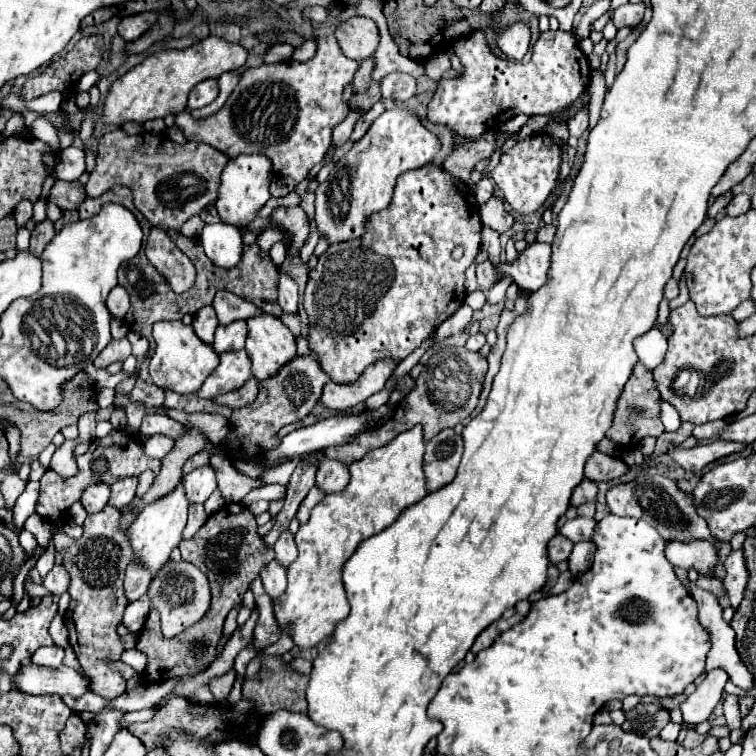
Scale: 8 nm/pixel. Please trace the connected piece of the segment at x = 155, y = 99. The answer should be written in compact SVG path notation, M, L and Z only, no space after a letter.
M206 37L204 41L188 49L164 49L156 55L148 55L140 65L130 69L126 75L116 79L104 103L106 123L144 123L148 119L162 119L170 113L180 113L186 109L188 93L204 79L218 79L226 71L240 69L246 63L248 49L240 43L230 43L222 37Z

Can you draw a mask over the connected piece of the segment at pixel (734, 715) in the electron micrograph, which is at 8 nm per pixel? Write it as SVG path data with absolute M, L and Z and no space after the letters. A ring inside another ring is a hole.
M729 694L726 697L726 701L724 701L724 717L728 729L740 729L742 717L740 715L739 698L737 696Z

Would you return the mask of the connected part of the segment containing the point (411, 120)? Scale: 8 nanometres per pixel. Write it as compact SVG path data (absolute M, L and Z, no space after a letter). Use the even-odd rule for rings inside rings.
M414 109L382 113L366 135L344 155L346 161L338 161L328 179L316 189L316 223L320 235L326 235L330 243L360 237L364 233L364 221L390 203L398 175L424 167L438 151L440 139L420 123Z

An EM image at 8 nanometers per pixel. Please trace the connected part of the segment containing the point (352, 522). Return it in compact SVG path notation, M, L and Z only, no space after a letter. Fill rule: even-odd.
M416 425L410 431L400 433L388 445L382 445L378 449L368 451L360 461L354 461L350 465L350 483L342 493L336 495L326 495L310 515L310 521L302 525L296 533L296 543L298 543L298 559L288 567L288 587L284 597L274 603L274 613L284 627L286 623L294 623L294 629L290 631L296 647L308 649L318 645L322 639L332 635L332 629L336 629L336 621L344 619L344 615L350 613L350 605L344 593L344 583L342 583L342 567L344 563L352 557L356 551L358 543L380 533L388 525L396 521L400 511L406 507L414 505L416 501L424 499L428 495L428 485L424 481L424 437L422 437L422 427Z

